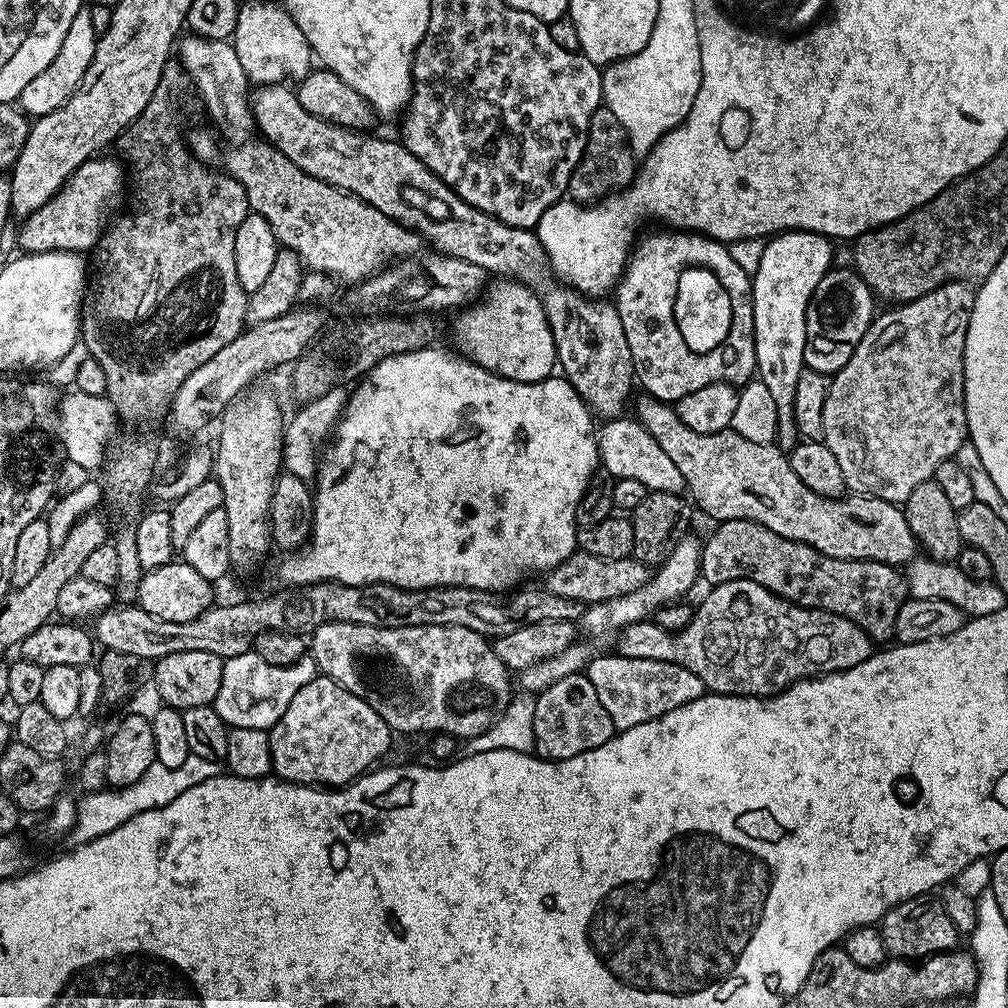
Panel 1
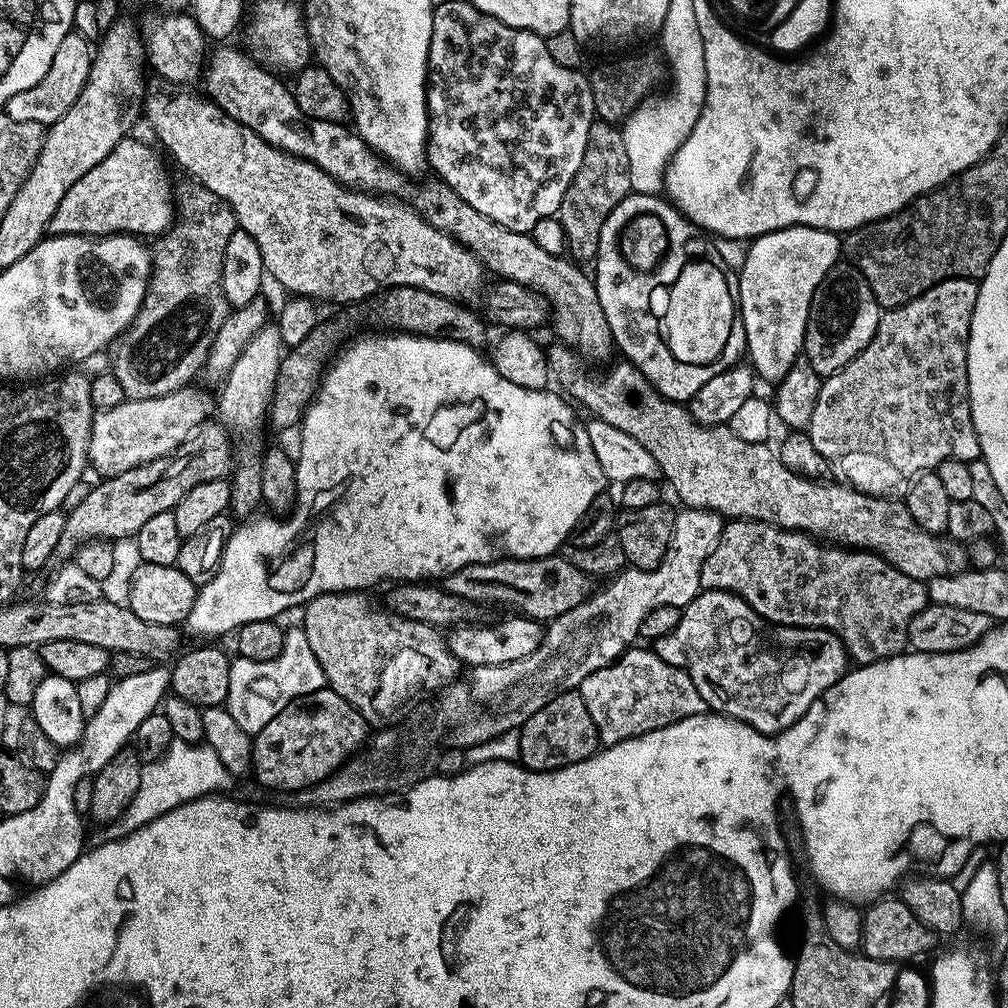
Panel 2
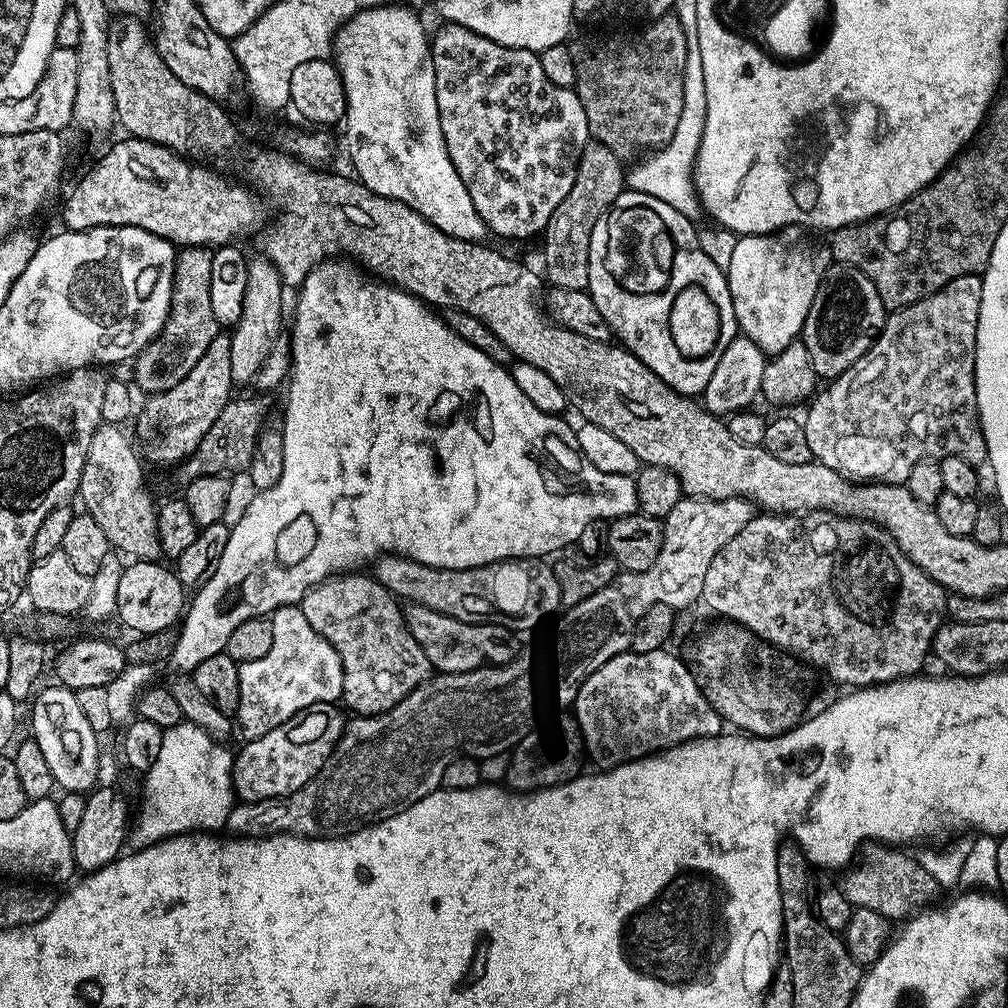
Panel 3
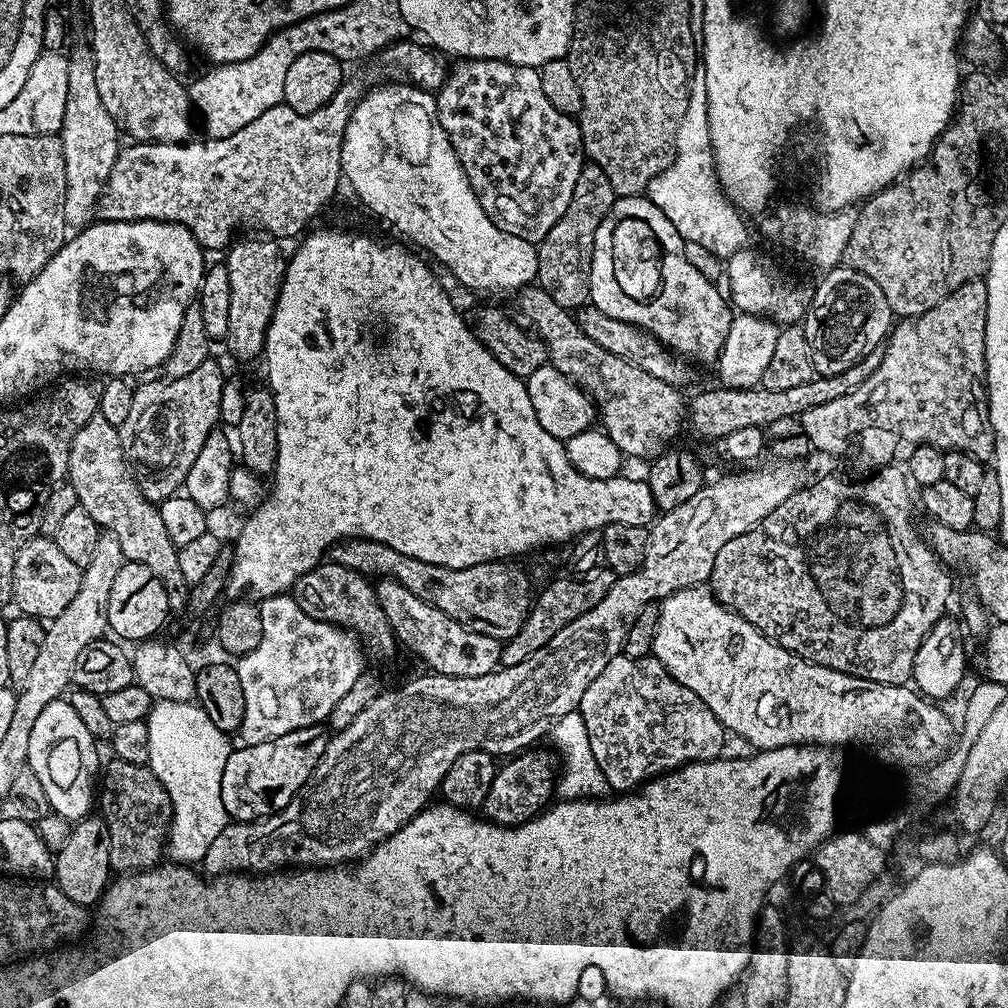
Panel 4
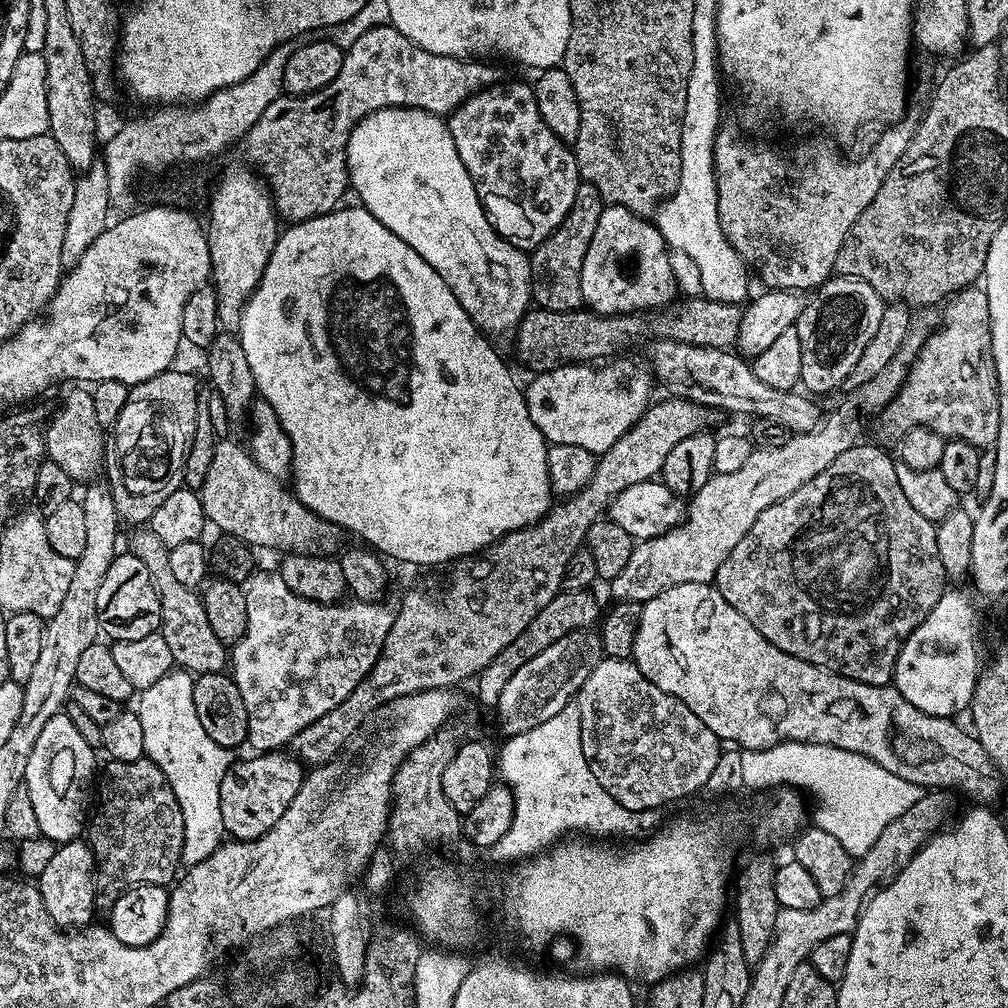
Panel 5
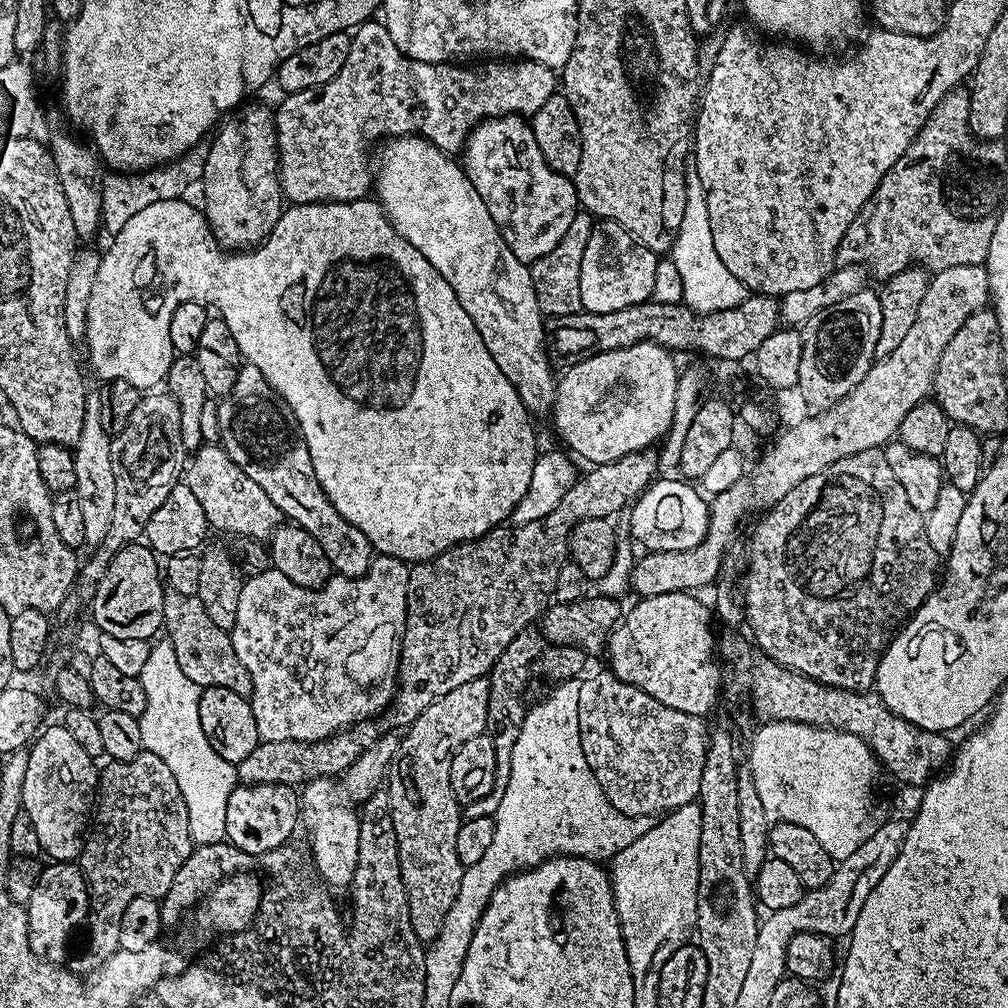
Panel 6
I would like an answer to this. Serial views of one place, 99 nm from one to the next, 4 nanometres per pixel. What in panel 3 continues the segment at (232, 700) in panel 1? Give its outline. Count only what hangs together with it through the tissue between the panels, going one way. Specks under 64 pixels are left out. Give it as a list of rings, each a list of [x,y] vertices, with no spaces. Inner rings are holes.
[[[300,607],[279,608],[271,613],[270,619],[274,632],[274,642],[270,642],[270,650],[263,658],[258,658],[258,662],[240,665],[240,701],[234,716],[238,721],[239,731],[240,728],[244,731],[245,741],[256,740],[262,734],[274,730],[274,726],[282,726],[287,720],[292,720],[316,704],[339,701],[344,694],[342,662],[334,646],[330,646],[330,642],[326,642],[326,638],[322,638],[322,634],[318,634],[318,630],[310,626],[310,622],[306,622],[306,614],[302,614]]]

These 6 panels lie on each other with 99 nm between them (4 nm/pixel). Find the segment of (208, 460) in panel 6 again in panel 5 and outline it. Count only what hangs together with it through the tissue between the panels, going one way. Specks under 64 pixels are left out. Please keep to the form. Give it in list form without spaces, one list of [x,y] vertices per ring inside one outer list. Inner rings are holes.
[[[228,438],[217,439],[214,458],[210,458],[210,470],[206,470],[206,478],[198,489],[204,515],[211,527],[213,524],[221,533],[238,537],[253,549],[277,548],[280,554],[301,552],[308,556],[335,557],[349,543],[349,533],[314,514],[289,489],[287,492],[277,477],[266,474],[266,470],[262,470],[258,462],[254,462],[252,453],[243,443],[235,444],[232,440],[224,439]]]

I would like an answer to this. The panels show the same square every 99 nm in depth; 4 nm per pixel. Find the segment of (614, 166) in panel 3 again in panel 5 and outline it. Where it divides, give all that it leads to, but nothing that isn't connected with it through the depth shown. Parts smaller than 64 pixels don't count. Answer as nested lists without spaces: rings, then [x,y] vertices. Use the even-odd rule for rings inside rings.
[[[581,182],[574,194],[574,206],[570,206],[566,218],[539,246],[531,249],[531,299],[539,307],[555,312],[575,312],[584,304],[582,262],[586,262],[590,238],[594,238],[594,230],[598,230],[598,218],[602,218],[602,210],[605,207],[605,202],[595,186]]]

